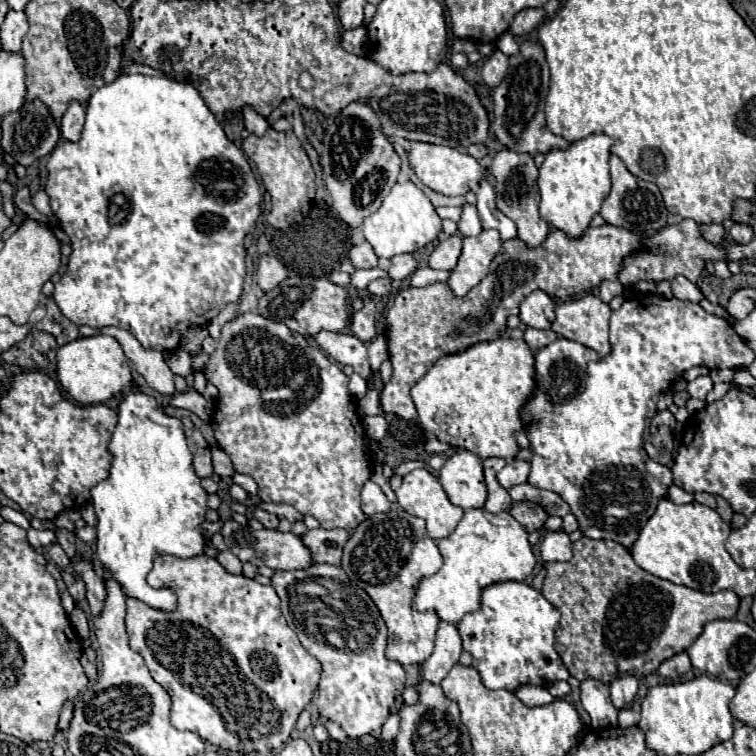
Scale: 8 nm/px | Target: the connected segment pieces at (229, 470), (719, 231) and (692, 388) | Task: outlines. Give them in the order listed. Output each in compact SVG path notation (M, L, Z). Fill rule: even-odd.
M220 447L212 449L212 463L214 463L214 473L218 473L220 477L232 477L234 475L234 465L232 465L230 457Z
M700 225L700 233L708 243L718 243L720 235L724 235L724 227L722 225Z
M708 375L704 377L696 377L692 383L688 383L688 393L690 397L696 397L696 399L706 399L706 395L712 391L712 379Z

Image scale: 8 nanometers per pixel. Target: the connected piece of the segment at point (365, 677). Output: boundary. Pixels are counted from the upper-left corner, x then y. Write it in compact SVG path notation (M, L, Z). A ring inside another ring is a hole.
M326 563L312 565L300 571L276 571L270 581L272 581L272 587L278 591L278 597L282 599L282 613L284 613L284 619L288 621L288 627L298 635L302 647L322 665L318 703L316 703L318 723L334 721L352 739L362 735L380 737L380 729L388 719L390 709L394 707L394 701L400 697L404 689L406 675L398 661L390 661L384 655L388 631L374 601L368 597L364 589L360 589L348 579L342 567L326 565Z

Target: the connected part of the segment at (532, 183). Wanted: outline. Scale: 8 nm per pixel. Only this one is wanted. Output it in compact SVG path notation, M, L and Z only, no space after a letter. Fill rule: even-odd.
M498 151L496 157L492 159L492 165L488 167L488 173L494 177L494 189L496 189L496 203L504 215L508 215L516 227L518 227L518 239L522 239L528 247L538 247L546 235L548 235L548 225L538 213L538 187L536 187L536 175L538 167L534 165L532 155L528 153L518 153L518 151Z

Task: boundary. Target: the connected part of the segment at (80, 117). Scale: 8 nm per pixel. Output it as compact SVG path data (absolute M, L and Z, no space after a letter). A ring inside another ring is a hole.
M72 101L70 107L68 107L68 111L64 113L64 117L60 121L62 139L66 139L66 141L78 141L80 135L82 135L84 117L86 117L84 107L78 101Z

